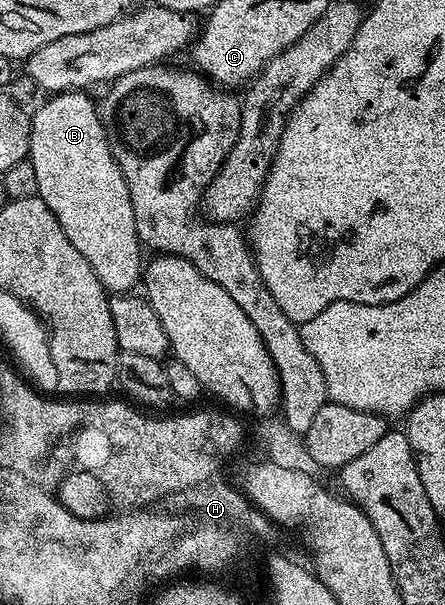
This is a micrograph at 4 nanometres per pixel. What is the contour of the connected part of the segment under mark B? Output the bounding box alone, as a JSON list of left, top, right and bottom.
[29,90,143,295]

